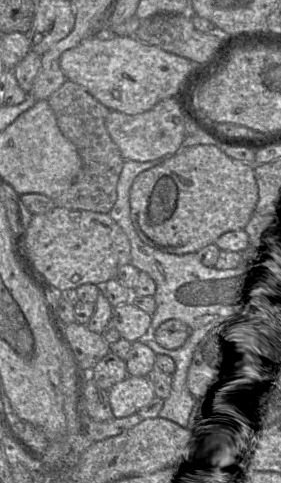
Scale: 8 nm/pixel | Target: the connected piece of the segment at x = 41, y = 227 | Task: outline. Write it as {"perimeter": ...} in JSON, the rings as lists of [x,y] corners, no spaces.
{"perimeter":[[[55,206],[47,213],[34,214],[24,232],[24,254],[33,269],[61,291],[83,284],[102,286],[116,278],[119,267],[131,262],[130,241],[107,213]]]}

